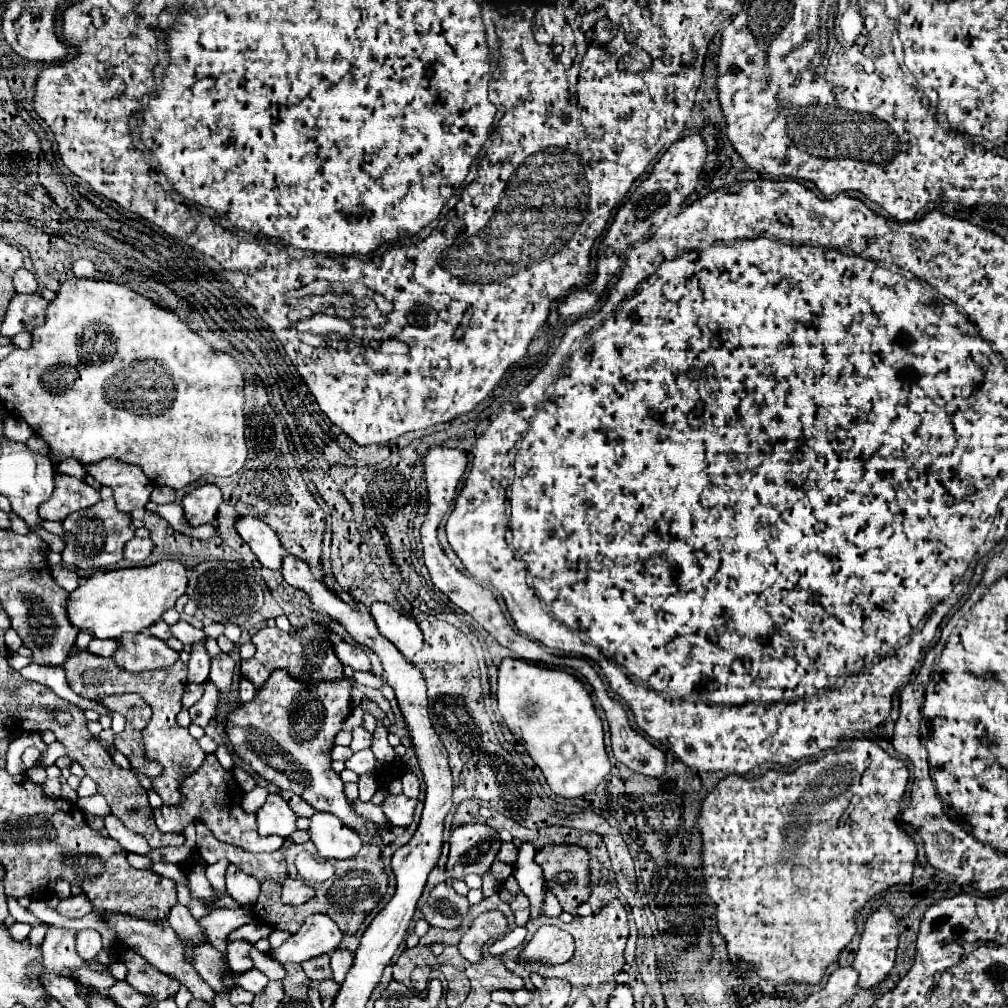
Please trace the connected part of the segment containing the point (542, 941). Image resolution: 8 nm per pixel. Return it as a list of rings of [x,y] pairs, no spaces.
[[[545,925],[531,937],[531,941],[519,953],[519,961],[543,963],[551,967],[569,961],[573,957],[573,951],[573,937],[567,931],[553,925]]]

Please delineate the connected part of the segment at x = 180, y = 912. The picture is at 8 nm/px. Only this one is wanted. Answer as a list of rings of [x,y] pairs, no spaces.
[[[175,903],[173,907],[171,907],[171,913],[169,913],[169,925],[187,941],[185,945],[189,945],[189,943],[195,943],[195,945],[199,945],[201,941],[207,941],[205,939],[205,935],[203,935],[203,931],[199,929],[199,925],[197,925],[197,919],[189,913],[189,909],[185,907],[185,905],[181,905],[181,903]]]

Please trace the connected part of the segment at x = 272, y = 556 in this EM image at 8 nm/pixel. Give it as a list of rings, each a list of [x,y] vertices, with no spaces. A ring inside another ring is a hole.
[[[245,515],[235,521],[235,529],[241,535],[241,539],[251,547],[251,551],[257,555],[263,567],[275,571],[279,569],[285,549],[281,547],[275,531],[265,521],[253,515]]]

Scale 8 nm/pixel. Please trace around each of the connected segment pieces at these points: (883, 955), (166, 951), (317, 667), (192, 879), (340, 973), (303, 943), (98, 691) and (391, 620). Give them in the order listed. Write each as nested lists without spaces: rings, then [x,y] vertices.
[[[883,905],[865,921],[859,951],[853,961],[853,967],[859,971],[861,989],[873,989],[885,981],[895,963],[897,941],[899,923],[891,909]]]
[[[121,913],[111,915],[111,917],[109,917],[109,923],[117,929],[117,935],[119,935],[119,939],[121,939],[125,945],[137,949],[137,953],[139,953],[141,957],[145,957],[151,965],[155,965],[159,971],[167,973],[169,977],[179,979],[179,983],[185,985],[185,987],[191,991],[191,995],[193,995],[195,999],[203,999],[203,1001],[207,1001],[207,1003],[213,1001],[215,991],[199,977],[199,973],[195,971],[195,967],[185,961],[185,957],[183,957],[183,941],[179,939],[179,935],[177,935],[169,925],[163,927],[163,925],[149,923],[149,921],[135,919],[135,917],[121,915]]]
[[[263,627],[251,639],[257,647],[255,657],[241,661],[241,675],[251,679],[259,689],[273,669],[287,669],[295,679],[303,683],[321,683],[321,681],[339,681],[343,677],[343,663],[337,659],[333,651],[333,643],[327,635],[319,635],[313,639],[305,639],[301,631],[283,633],[277,627]]]
[[[195,865],[189,873],[189,891],[191,891],[191,897],[197,897],[197,899],[211,899],[213,897],[213,889],[205,877],[205,867],[207,865]]]
[[[333,951],[331,953],[333,981],[337,981],[341,985],[345,981],[345,975],[347,975],[351,965],[353,965],[353,953],[351,951]]]
[[[315,913],[309,915],[303,927],[295,935],[291,935],[281,947],[271,949],[269,957],[277,963],[303,963],[311,957],[331,953],[341,939],[343,933],[331,919],[327,915]]]
[[[81,651],[71,657],[67,657],[63,665],[67,673],[69,687],[87,699],[101,699],[115,693],[137,693],[141,695],[153,709],[151,723],[142,731],[145,751],[149,757],[155,757],[163,765],[163,777],[153,779],[155,791],[161,795],[165,805],[179,805],[183,801],[181,793],[181,781],[195,773],[199,765],[203,765],[205,753],[197,745],[197,741],[189,735],[185,727],[177,723],[177,715],[181,711],[181,695],[187,685],[187,663],[177,661],[171,667],[165,669],[153,669],[153,671],[139,671],[139,673],[127,673],[125,669],[119,669],[111,659],[105,657],[91,657],[91,653]]]
[[[373,603],[371,615],[379,633],[387,637],[407,661],[411,661],[413,655],[423,647],[423,633],[411,617],[401,615],[387,603]]]

